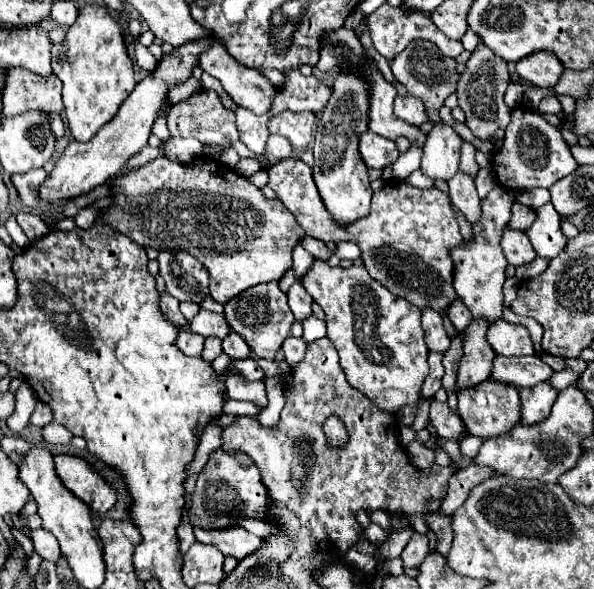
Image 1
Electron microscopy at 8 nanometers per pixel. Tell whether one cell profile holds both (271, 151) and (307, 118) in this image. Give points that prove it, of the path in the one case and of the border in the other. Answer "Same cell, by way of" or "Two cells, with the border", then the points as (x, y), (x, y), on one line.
Two cells, with the border (269, 134), (278, 134), (286, 137), (286, 139), (292, 144), (293, 150), (295, 152)

